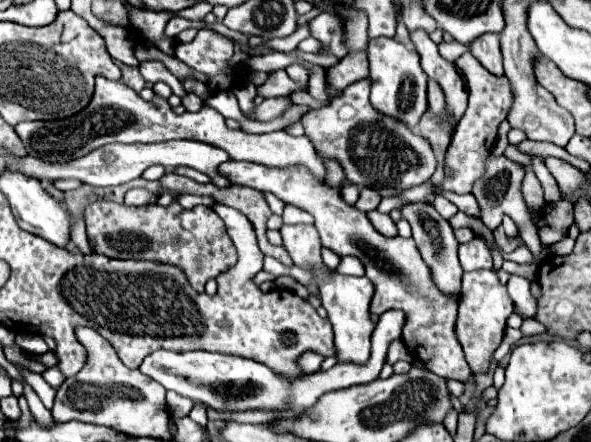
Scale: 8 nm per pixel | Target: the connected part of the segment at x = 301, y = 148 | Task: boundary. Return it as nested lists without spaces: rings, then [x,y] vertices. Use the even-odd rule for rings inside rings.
[[[96,76],[96,90],[88,106],[76,116],[54,122],[20,122],[16,124],[16,134],[24,142],[30,156],[38,156],[44,162],[64,162],[72,158],[86,156],[88,152],[110,144],[110,142],[168,142],[168,140],[198,140],[212,144],[228,152],[232,160],[256,162],[272,168],[290,168],[306,166],[316,180],[326,180],[324,162],[318,158],[316,148],[306,136],[290,136],[288,132],[270,132],[270,134],[248,134],[242,130],[230,130],[224,122],[224,116],[210,106],[202,106],[200,112],[174,114],[168,102],[156,96],[152,102],[144,102],[132,88],[122,82],[112,82],[104,76]],[[38,148],[40,150],[38,150]],[[44,148],[44,150],[42,150]],[[58,148],[58,150],[56,150]]]

